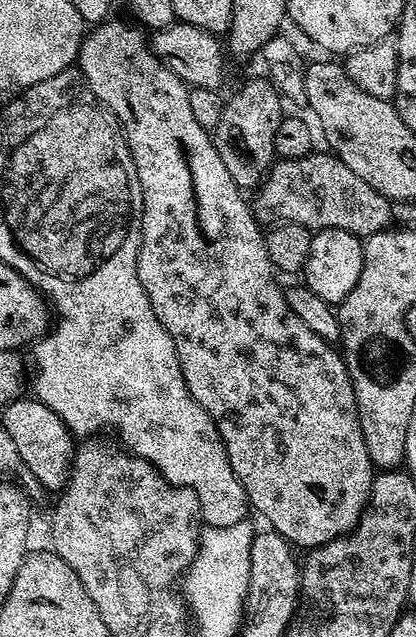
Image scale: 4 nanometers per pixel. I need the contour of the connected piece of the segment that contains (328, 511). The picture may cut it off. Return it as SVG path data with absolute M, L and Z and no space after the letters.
M110 19L94 24L92 28L88 30L81 44L81 50L76 59L76 64L81 70L81 75L85 79L85 84L89 86L89 89L97 97L97 100L101 102L105 108L113 112L117 117L118 123L121 124L121 130L125 132L125 141L129 144L129 150L133 156L133 162L137 168L137 174L139 175L139 183L141 184L141 194L143 195L143 211L141 212L141 249L137 253L137 278L139 283L143 283L143 291L147 291L147 299L151 303L151 307L155 311L155 315L159 319L159 323L163 323L163 327L167 331L167 335L171 335L171 339L175 343L175 351L179 355L179 367L183 371L183 379L187 383L187 391L191 391L191 395L195 399L195 403L199 403L199 407L203 407L203 411L207 411L207 415L211 415L211 419L215 423L215 427L219 431L221 441L225 444L225 450L229 456L229 462L231 463L231 471L235 471L235 475L239 479L239 483L243 483L245 488L245 494L249 500L252 512L258 513L263 520L266 521L268 528L274 533L278 533L280 537L284 537L290 545L294 547L312 546L314 543L320 543L322 541L330 541L336 537L344 537L345 534L352 531L359 523L359 519L363 515L365 510L365 504L369 501L371 495L371 487L373 486L373 478L375 476L375 466L372 459L369 458L369 452L367 451L367 443L363 439L363 431L361 430L361 424L357 418L357 400L353 394L353 384L349 382L349 372L345 366L344 356L330 342L325 341L319 335L315 335L315 331L311 331L311 327L307 327L307 323L303 323L303 319L299 319L299 315L295 315L295 311L291 311L291 307L286 303L282 290L277 289L265 289L262 293L257 293L257 257L259 261L259 249L253 245L245 245L245 233L253 233L259 228L259 222L253 215L253 211L248 200L244 201L242 190L237 188L235 179L231 175L231 171L227 171L227 167L223 167L223 159L219 159L219 151L213 146L213 138L210 130L199 127L199 123L195 123L195 114L191 112L191 103L189 102L190 86L181 81L173 71L171 71L161 60L153 54L150 42L147 40L146 34L142 32L140 28L132 29L129 25L120 25L116 19Z

